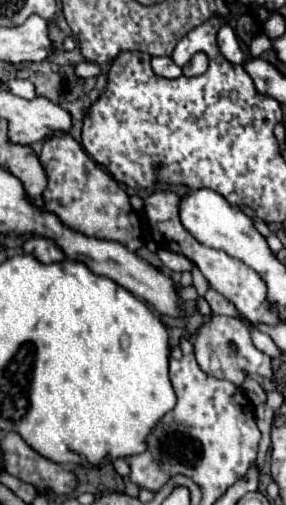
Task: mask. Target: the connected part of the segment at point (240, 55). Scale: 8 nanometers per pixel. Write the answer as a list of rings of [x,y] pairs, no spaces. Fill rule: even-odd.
[[[222,25],[220,27],[220,31],[218,31],[218,49],[220,49],[220,53],[228,59],[228,61],[232,61],[232,63],[236,63],[236,65],[242,65],[250,55],[246,55],[242,49],[240,49],[240,43],[238,43],[238,39],[236,39],[236,35],[234,35],[234,30],[230,25]]]

